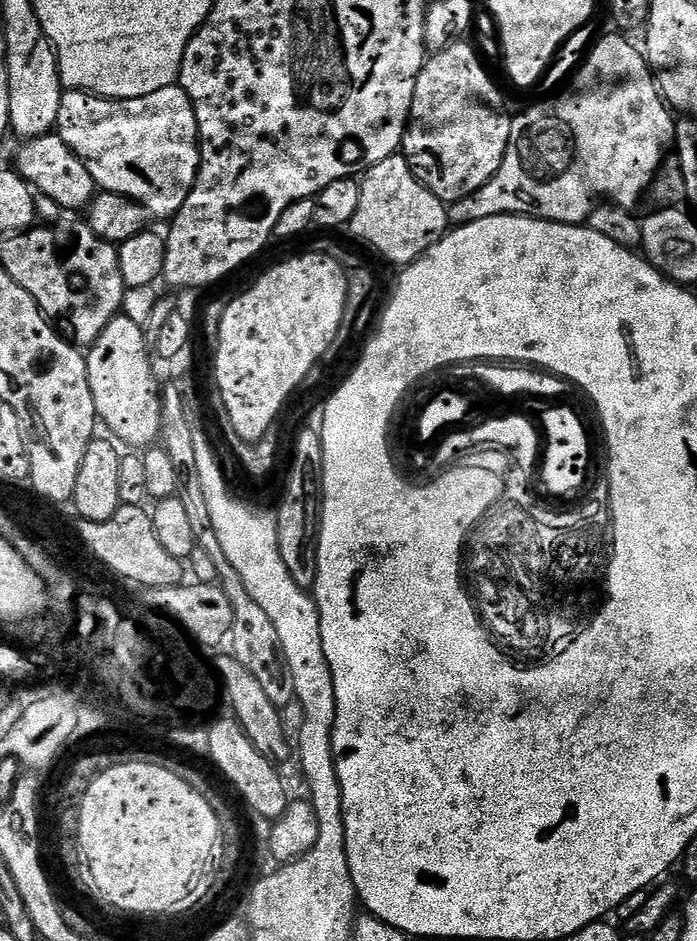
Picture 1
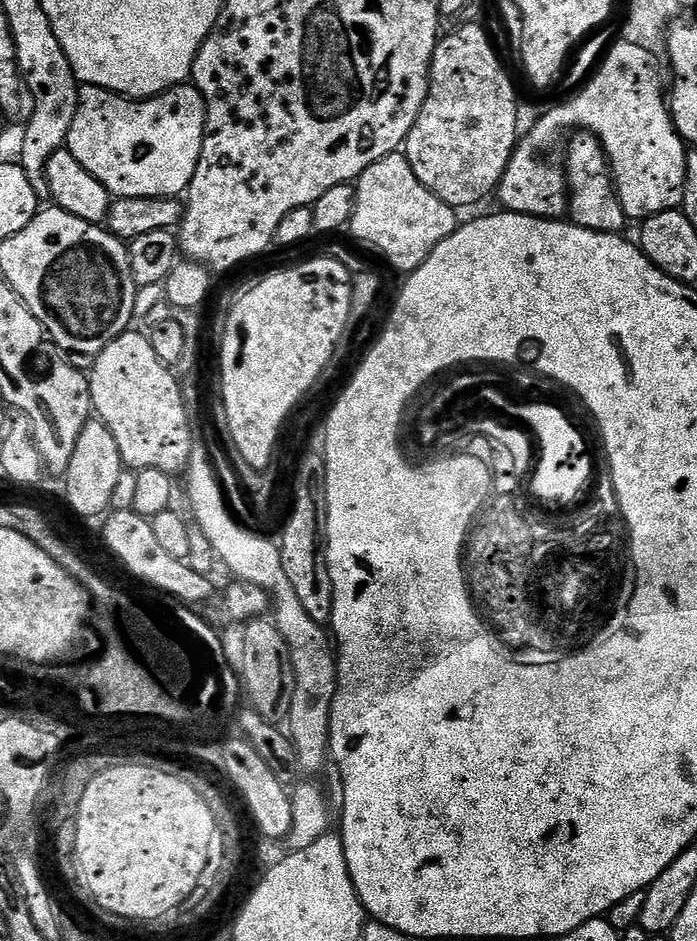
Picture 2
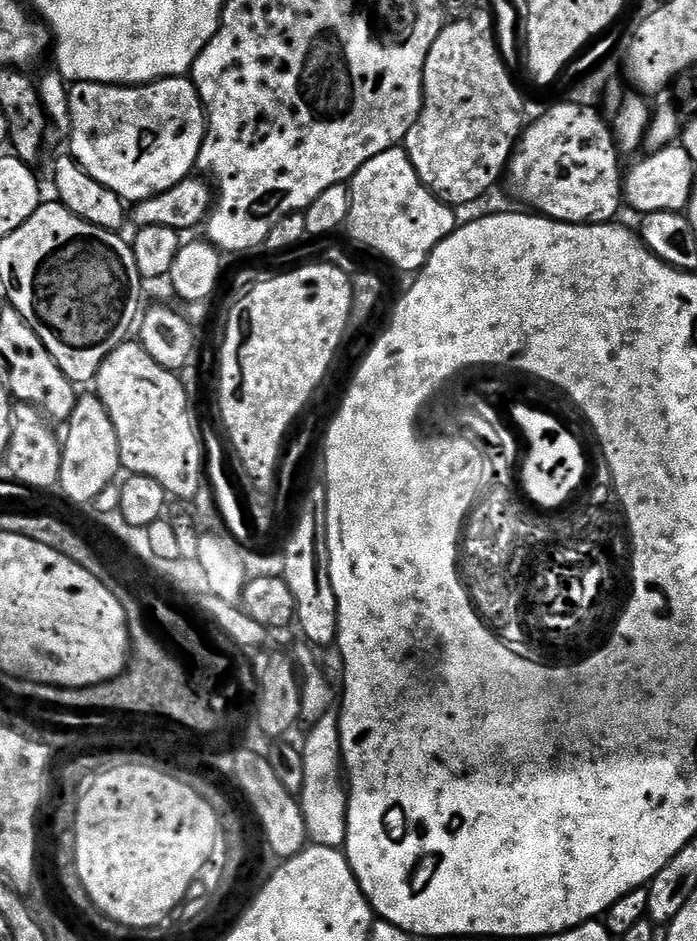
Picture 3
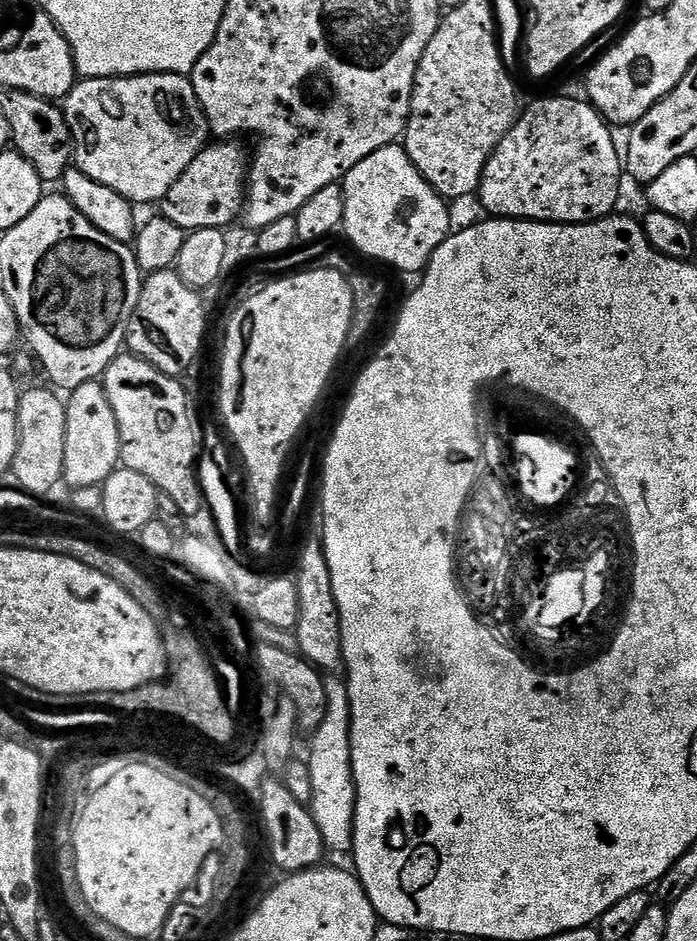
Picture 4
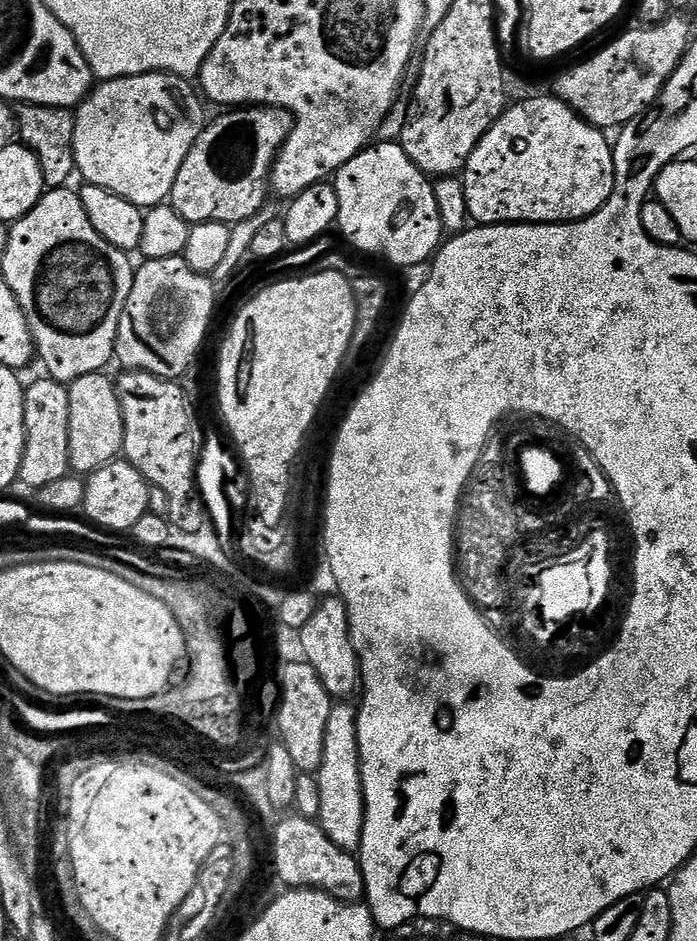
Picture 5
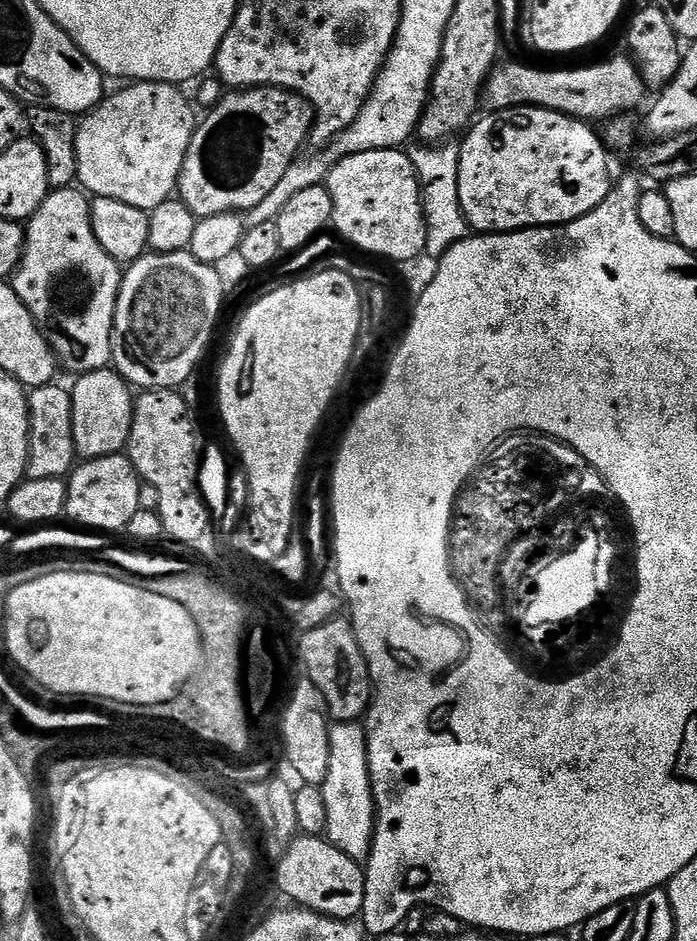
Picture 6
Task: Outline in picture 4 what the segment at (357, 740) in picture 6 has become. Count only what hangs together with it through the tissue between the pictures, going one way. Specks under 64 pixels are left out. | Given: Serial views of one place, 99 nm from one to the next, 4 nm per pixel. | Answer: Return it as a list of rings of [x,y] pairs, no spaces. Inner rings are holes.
[[[332,674],[324,681],[326,690],[326,714],[316,731],[311,733],[312,753],[306,756],[310,770],[310,782],[314,789],[310,811],[322,834],[325,849],[329,853],[352,851],[354,822],[356,821],[356,783],[352,777],[352,715],[347,683],[339,675]]]

